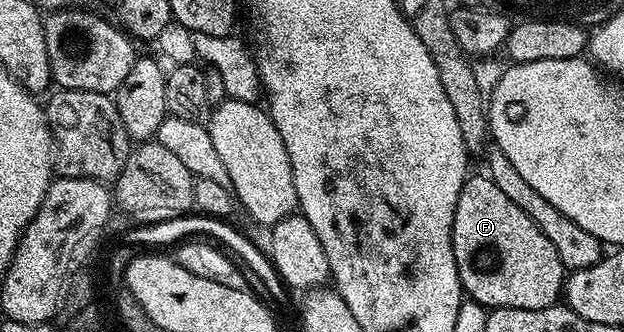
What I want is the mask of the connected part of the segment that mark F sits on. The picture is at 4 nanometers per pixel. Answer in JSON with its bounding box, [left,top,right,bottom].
[451,173,567,310]

